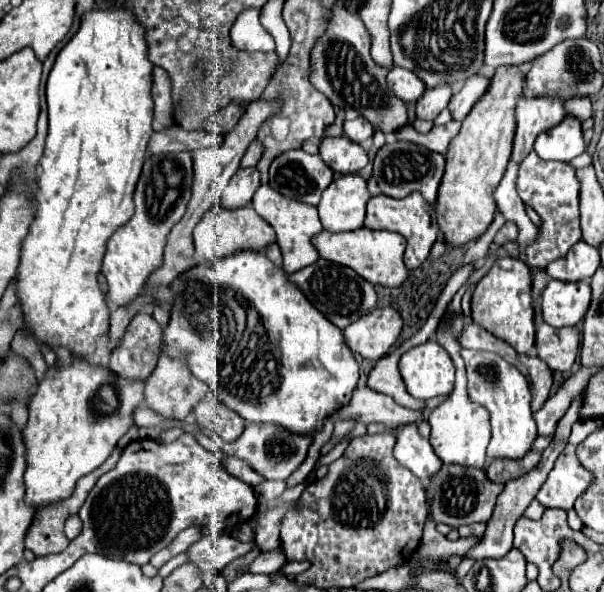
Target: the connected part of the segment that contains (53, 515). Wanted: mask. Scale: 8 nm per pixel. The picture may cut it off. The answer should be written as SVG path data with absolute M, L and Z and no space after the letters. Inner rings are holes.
M116 447L116 449L112 451L112 455L102 463L102 467L98 467L98 469L92 471L88 477L82 477L82 479L76 483L76 489L74 489L74 493L72 493L68 499L64 499L64 501L60 501L60 503L54 503L54 505L50 505L50 507L40 509L38 515L36 515L36 519L34 519L34 523L32 523L30 529L28 529L26 549L30 549L36 557L44 557L44 555L52 555L52 553L64 551L64 549L68 547L68 543L70 543L70 541L66 539L66 535L64 535L64 521L66 521L70 515L76 515L76 513L80 511L80 507L82 507L84 499L88 497L88 491L94 487L96 479L100 479L100 475L104 475L106 471L110 471L110 469L118 463L120 455L122 455L122 451Z

